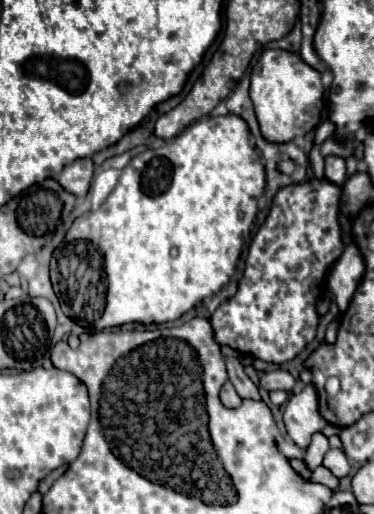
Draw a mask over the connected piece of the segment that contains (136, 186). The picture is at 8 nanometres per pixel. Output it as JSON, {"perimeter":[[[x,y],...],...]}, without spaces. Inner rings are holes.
{"perimeter":[[[233,114],[217,116],[217,118],[209,116],[209,118],[203,118],[203,120],[197,120],[195,124],[191,124],[189,128],[185,128],[177,138],[173,138],[171,142],[167,142],[167,146],[149,148],[149,150],[141,152],[139,156],[135,156],[129,162],[129,166],[125,166],[125,170],[121,172],[121,178],[119,178],[115,190],[101,204],[101,208],[95,210],[95,212],[89,212],[89,214],[77,218],[73,222],[73,226],[69,230],[69,240],[75,240],[75,242],[65,242],[61,248],[57,248],[53,252],[53,260],[51,260],[51,280],[59,280],[57,298],[61,302],[61,308],[67,312],[67,316],[73,322],[77,322],[79,326],[83,326],[87,330],[93,328],[97,316],[101,316],[97,320],[97,324],[95,324],[97,330],[115,328],[115,326],[123,326],[123,324],[145,324],[145,326],[149,326],[149,324],[165,324],[165,322],[177,320],[181,314],[185,314],[195,304],[199,304],[205,296],[211,296],[211,294],[219,292],[219,288],[223,284],[227,284],[229,276],[235,270],[235,264],[239,260],[239,252],[241,252],[241,246],[243,246],[241,232],[243,230],[249,230],[249,226],[253,224],[253,218],[257,214],[257,200],[255,198],[261,198],[263,190],[265,190],[265,170],[263,170],[263,162],[257,156],[255,148],[249,144],[249,128],[247,128],[245,120],[241,120],[239,116],[233,116]],[[105,274],[107,274],[107,298],[105,298],[105,290],[101,286],[101,280],[105,280]]]}

